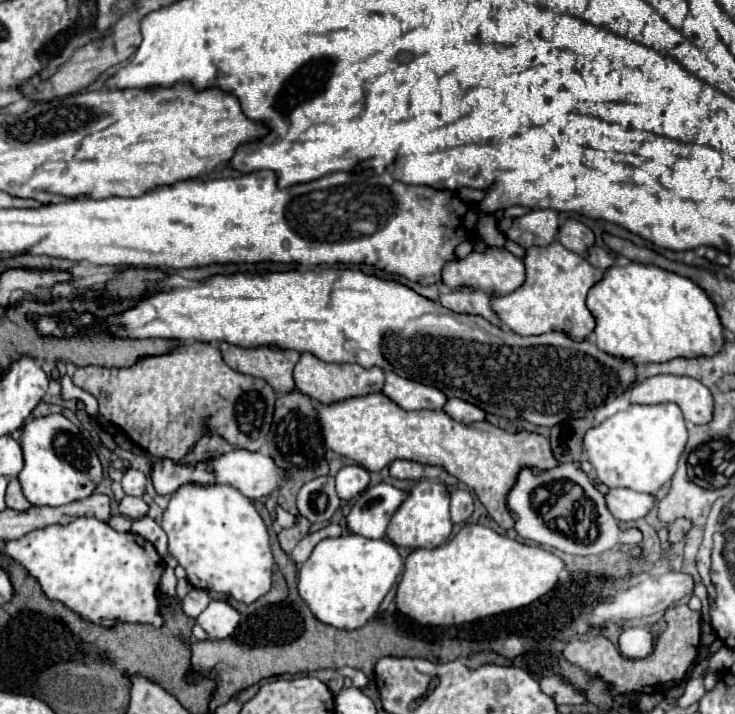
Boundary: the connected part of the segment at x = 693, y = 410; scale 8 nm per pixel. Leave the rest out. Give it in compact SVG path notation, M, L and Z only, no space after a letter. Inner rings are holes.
M654 375L630 389L630 401L640 405L676 403L684 419L702 425L712 419L712 395L692 377L680 375Z

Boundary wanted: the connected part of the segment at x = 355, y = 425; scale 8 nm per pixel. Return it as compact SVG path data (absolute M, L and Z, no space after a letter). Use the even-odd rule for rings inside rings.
M370 393L332 405L320 405L318 413L324 445L328 449L354 459L368 471L380 471L396 459L444 467L450 475L476 493L490 517L502 529L514 527L512 513L506 505L506 495L514 487L520 469L536 467L538 471L550 471L558 465L550 441L540 433L508 433L492 423L464 425L454 421L444 411L404 411L384 393Z

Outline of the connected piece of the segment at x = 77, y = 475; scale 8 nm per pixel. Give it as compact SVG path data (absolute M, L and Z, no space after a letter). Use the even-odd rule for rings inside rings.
M48 415L30 421L24 427L20 445L24 451L24 469L20 471L18 481L32 505L60 507L86 499L102 481L102 465L96 451L64 415Z

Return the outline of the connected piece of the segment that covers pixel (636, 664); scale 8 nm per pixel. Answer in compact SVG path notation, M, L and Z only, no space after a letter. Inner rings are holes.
M676 605L674 609L666 611L666 623L668 627L658 635L654 643L654 651L640 659L632 661L622 657L620 649L608 641L606 637L594 637L590 641L570 641L564 649L564 657L586 669L592 675L600 675L604 681L612 681L616 691L620 693L630 693L630 691L640 691L640 693L652 693L652 691L668 691L670 687L678 685L690 665L694 663L698 655L698 643L700 643L700 613L692 611L688 605Z

